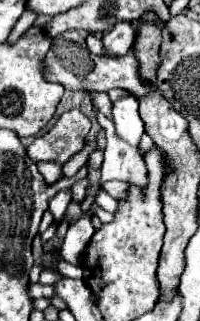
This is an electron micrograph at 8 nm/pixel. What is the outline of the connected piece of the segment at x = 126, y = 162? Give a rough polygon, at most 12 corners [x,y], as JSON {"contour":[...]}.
{"contour":[[96,110],[106,130],[102,180],[146,182],[140,148],[120,142],[114,122]]}

